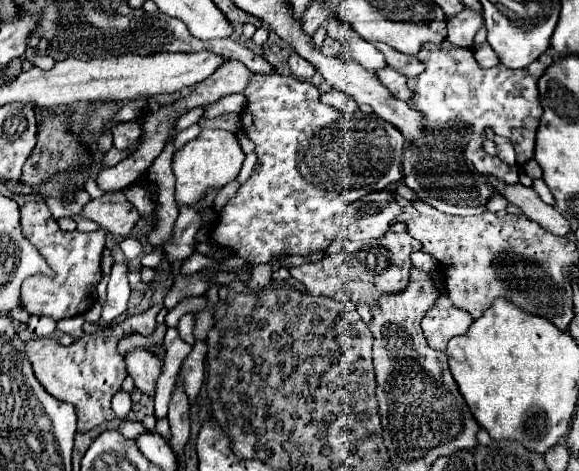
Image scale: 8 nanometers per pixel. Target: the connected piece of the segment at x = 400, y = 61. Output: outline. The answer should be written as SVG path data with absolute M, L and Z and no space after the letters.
M376 43L376 47L384 53L386 57L386 63L396 69L398 73L406 75L406 77L414 77L414 75L420 75L422 69L424 69L424 63L418 61L414 55L402 55L400 51L394 51L394 47L386 45L386 43Z

